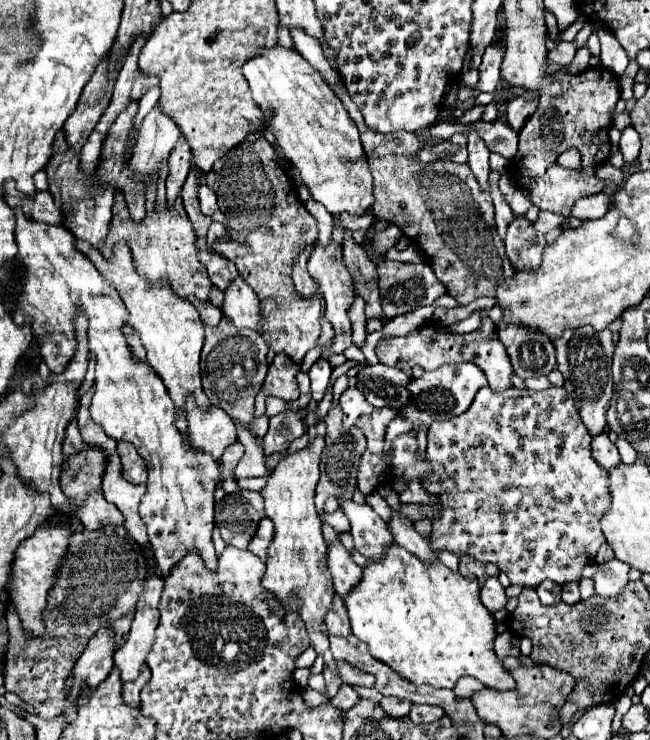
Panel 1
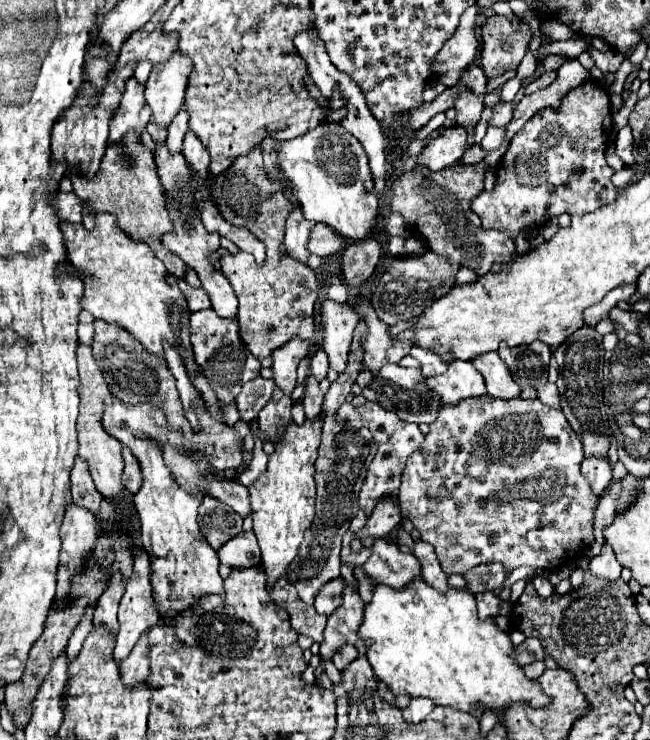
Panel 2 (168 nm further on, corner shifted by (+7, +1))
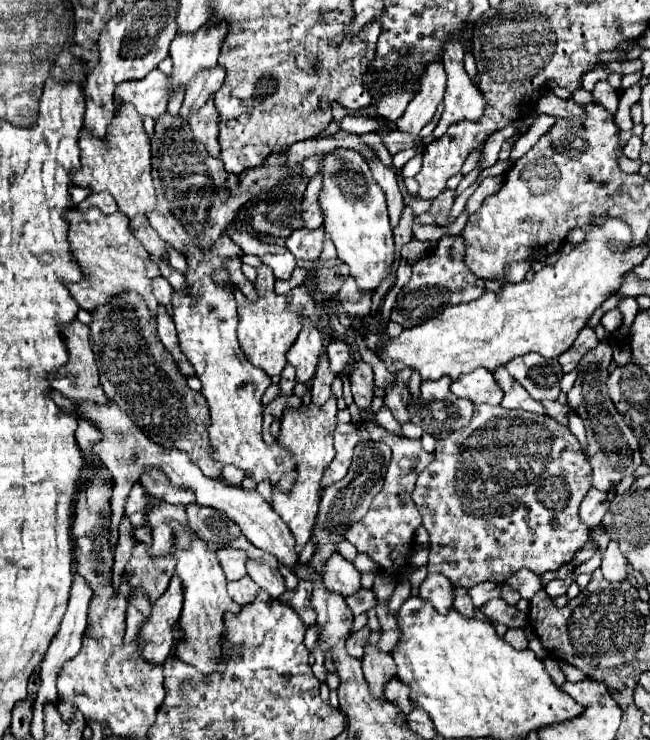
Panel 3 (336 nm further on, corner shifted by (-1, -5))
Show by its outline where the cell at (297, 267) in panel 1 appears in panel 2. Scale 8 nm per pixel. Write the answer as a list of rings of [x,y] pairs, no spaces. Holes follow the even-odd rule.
[[[294,208],[292,214],[286,220],[286,232],[284,232],[283,244],[290,258],[295,258],[298,262],[307,265],[307,258],[310,256],[308,252],[308,236],[312,232],[314,224],[308,222],[302,216],[300,208]]]

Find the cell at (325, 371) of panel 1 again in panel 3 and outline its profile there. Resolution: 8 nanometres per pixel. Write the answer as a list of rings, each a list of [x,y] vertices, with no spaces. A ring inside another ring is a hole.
[[[336,340],[332,342],[328,348],[328,358],[330,358],[330,366],[332,370],[336,370],[338,374],[342,374],[346,370],[346,366],[350,364],[350,358],[352,358],[352,352],[350,352],[350,346],[342,340]]]

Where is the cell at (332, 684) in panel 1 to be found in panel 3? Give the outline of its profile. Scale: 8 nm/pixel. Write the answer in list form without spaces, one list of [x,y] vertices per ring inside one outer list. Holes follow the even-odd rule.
[[[365,646],[362,670],[372,696],[384,700],[384,686],[396,676],[396,662],[390,654],[380,654],[376,646]]]

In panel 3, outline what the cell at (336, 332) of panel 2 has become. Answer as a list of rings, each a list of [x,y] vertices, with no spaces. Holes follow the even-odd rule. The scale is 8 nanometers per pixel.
[[[358,362],[352,374],[352,396],[360,410],[368,410],[374,398],[374,372],[366,362]]]

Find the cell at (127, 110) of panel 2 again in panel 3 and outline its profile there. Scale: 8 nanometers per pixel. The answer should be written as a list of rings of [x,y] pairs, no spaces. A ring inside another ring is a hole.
[[[152,70],[142,80],[128,80],[122,86],[116,86],[114,102],[116,106],[122,102],[134,104],[142,118],[156,118],[166,112],[166,104],[170,100],[168,94],[168,76],[162,74],[160,70]]]

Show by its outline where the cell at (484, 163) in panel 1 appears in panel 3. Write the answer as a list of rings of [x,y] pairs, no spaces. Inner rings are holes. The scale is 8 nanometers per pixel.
[[[448,38],[442,50],[442,64],[446,68],[448,84],[444,94],[442,118],[432,133],[435,139],[443,137],[449,126],[458,120],[464,120],[464,118],[474,120],[478,118],[480,112],[484,112],[484,98],[480,90],[472,84],[470,76],[466,74],[462,58],[464,58],[464,50],[460,40]]]

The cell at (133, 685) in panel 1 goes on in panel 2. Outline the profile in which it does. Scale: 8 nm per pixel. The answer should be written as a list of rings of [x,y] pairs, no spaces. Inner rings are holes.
[[[140,636],[140,640],[136,642],[136,646],[132,648],[130,656],[120,664],[120,676],[124,686],[136,686],[140,682],[146,682],[150,672],[150,660],[148,660],[148,642],[144,640],[144,636]]]

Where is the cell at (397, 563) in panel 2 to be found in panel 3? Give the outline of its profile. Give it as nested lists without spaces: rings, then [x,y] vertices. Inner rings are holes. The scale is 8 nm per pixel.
[[[428,574],[420,586],[420,598],[430,600],[440,614],[448,614],[454,608],[454,586],[440,574]]]

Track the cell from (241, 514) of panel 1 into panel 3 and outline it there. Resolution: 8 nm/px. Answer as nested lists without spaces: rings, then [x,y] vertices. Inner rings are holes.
[[[190,504],[190,506],[186,506],[186,516],[188,516],[188,526],[202,540],[226,544],[240,536],[240,528],[224,512],[220,512],[216,508]]]

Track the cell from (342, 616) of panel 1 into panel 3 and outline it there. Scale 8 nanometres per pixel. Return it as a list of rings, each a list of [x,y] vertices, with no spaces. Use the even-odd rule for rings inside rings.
[[[338,552],[328,558],[322,578],[328,590],[340,592],[342,596],[352,596],[360,590],[360,572]]]

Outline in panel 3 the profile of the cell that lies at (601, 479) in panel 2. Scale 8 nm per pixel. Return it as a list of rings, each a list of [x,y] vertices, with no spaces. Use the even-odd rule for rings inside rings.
[[[592,488],[580,504],[580,520],[586,524],[586,528],[594,528],[596,524],[602,522],[606,510],[608,510],[606,494],[600,494],[598,490]]]

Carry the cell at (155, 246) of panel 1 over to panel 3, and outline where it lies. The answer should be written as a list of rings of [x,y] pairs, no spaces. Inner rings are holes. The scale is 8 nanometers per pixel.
[[[120,104],[118,112],[114,114],[114,120],[106,130],[106,138],[96,138],[90,130],[82,128],[78,136],[78,146],[80,146],[82,170],[76,170],[70,174],[72,182],[76,186],[92,188],[92,192],[108,190],[114,196],[120,212],[128,216],[132,234],[144,244],[144,248],[150,254],[166,260],[166,252],[164,252],[166,244],[160,240],[156,230],[152,230],[146,218],[146,210],[156,204],[156,194],[154,194],[152,176],[150,176],[150,170],[152,170],[150,140],[142,128],[142,118],[138,116],[136,108],[132,108],[132,104]]]

